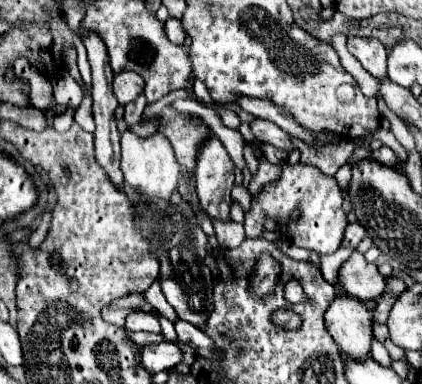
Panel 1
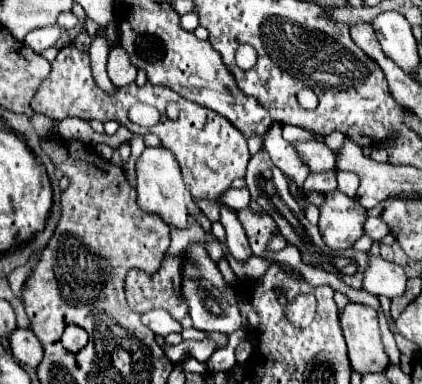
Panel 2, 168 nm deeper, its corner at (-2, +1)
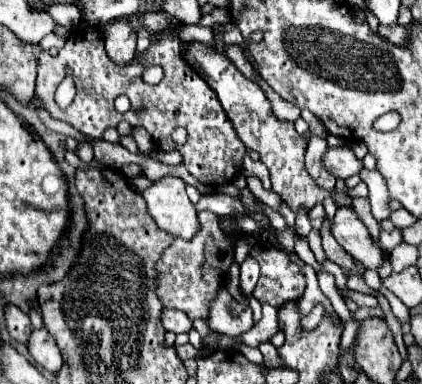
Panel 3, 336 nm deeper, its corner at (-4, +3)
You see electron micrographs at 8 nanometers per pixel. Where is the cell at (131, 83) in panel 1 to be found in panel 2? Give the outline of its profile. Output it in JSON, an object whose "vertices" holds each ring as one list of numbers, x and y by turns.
{"vertices":[[112,46,108,56,108,76,116,88,136,80,136,66,130,62,122,46]]}

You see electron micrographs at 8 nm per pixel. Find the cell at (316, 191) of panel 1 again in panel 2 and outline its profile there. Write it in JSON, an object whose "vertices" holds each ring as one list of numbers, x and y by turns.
{"vertices":[[340,190,326,194,326,202,320,206,318,228,324,242,332,250,352,248,354,242,364,234,366,210]]}

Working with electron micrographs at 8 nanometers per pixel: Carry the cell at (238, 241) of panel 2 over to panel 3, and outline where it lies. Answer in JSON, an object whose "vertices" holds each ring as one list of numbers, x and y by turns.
{"vertices":[[246,256,244,262,240,264,240,290,244,294,252,294,258,278,260,278,258,262,252,256]]}

